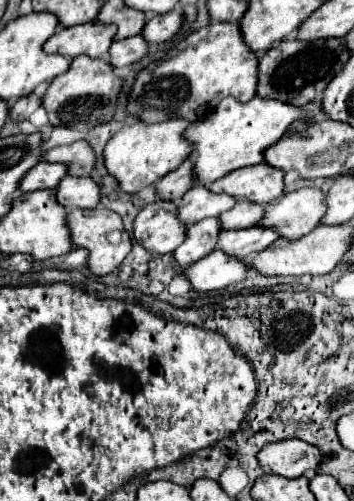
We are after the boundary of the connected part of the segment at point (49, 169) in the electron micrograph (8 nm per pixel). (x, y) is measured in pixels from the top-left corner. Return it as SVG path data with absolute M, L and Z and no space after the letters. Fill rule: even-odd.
M42 161L42 163L34 165L24 175L18 189L22 193L38 191L38 189L54 189L54 183L58 183L58 179L62 179L62 175L66 175L66 167L62 167L58 163L44 163Z

